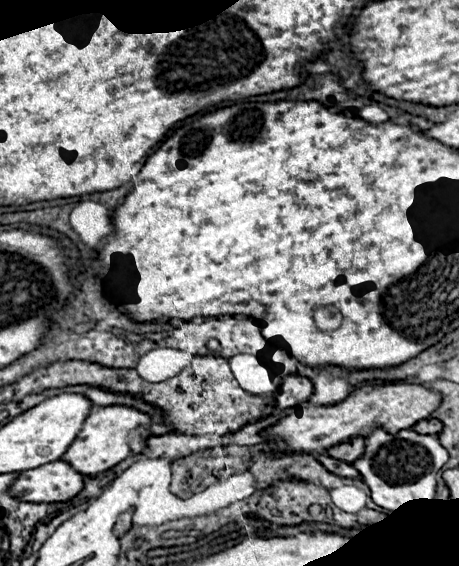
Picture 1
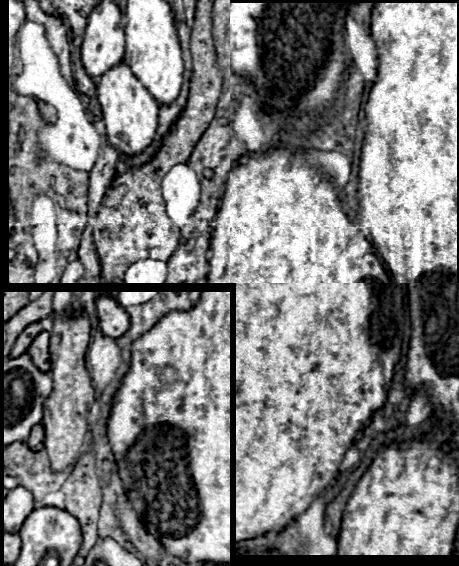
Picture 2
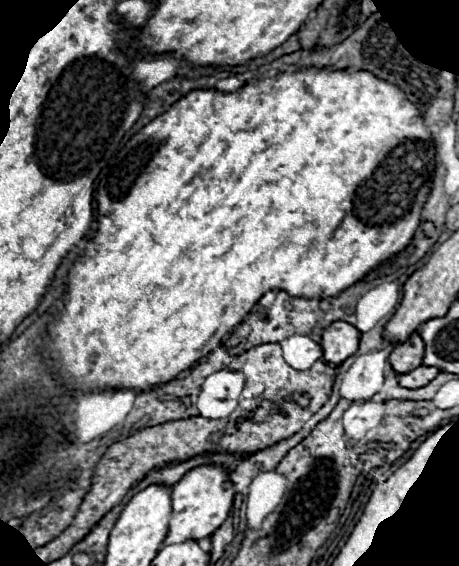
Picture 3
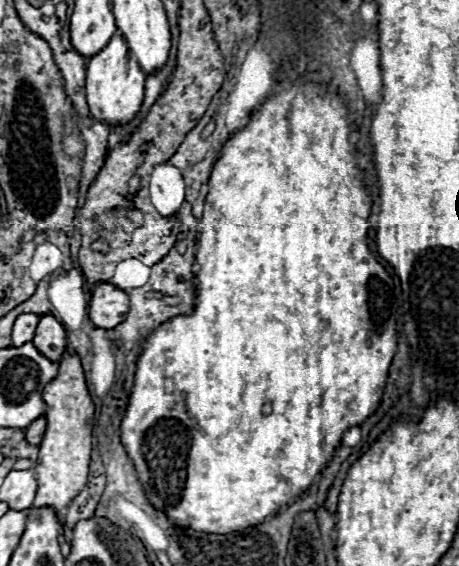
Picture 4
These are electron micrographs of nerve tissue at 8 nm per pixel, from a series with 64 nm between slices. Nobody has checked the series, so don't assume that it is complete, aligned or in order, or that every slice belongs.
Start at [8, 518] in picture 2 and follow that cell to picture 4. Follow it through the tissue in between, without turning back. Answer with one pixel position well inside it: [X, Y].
[19, 491]

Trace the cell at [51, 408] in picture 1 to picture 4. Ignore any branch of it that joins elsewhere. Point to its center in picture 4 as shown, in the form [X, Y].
[140, 13]

